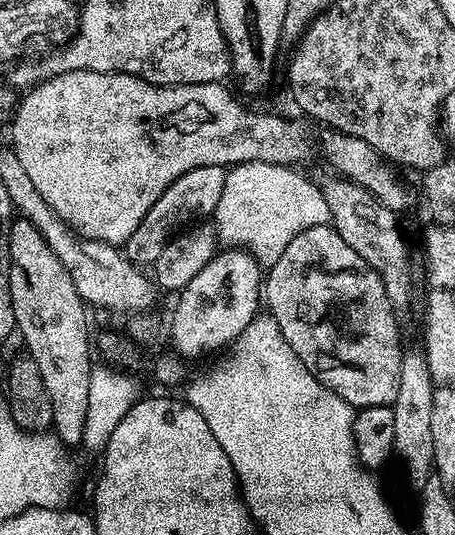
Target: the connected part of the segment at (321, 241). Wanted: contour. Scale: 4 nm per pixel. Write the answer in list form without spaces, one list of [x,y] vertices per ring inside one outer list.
[[[330,223],[318,224],[301,234],[297,234],[297,238],[293,238],[293,242],[289,242],[289,246],[285,246],[285,254],[281,254],[281,258],[277,258],[277,262],[266,269],[265,283],[262,285],[261,292],[265,297],[266,311],[277,322],[285,342],[289,342],[289,346],[293,346],[297,358],[301,358],[301,362],[305,362],[307,369],[325,387],[333,390],[333,394],[337,394],[346,404],[351,405],[356,410],[386,408],[393,404],[397,396],[398,378],[401,374],[404,355],[401,349],[399,350],[399,336],[395,333],[397,312],[391,307],[391,300],[385,294],[385,288],[379,275],[367,265],[365,258],[361,258],[361,254],[357,254],[357,250],[353,250],[353,246],[349,246],[349,242],[345,242],[345,238],[341,238],[341,234],[335,227]]]

